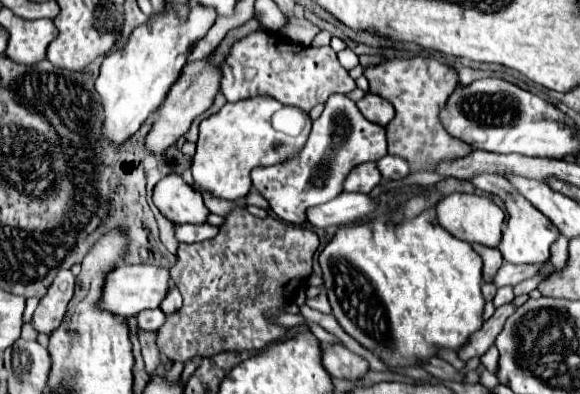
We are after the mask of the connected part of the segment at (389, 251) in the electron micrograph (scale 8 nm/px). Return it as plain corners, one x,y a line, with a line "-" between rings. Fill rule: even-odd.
434,210
400,224
390,224
386,214
368,224
348,224
336,232
318,262
338,324
390,368
422,366
440,350
460,350
470,334
482,328
482,260
468,242
450,236
434,222

